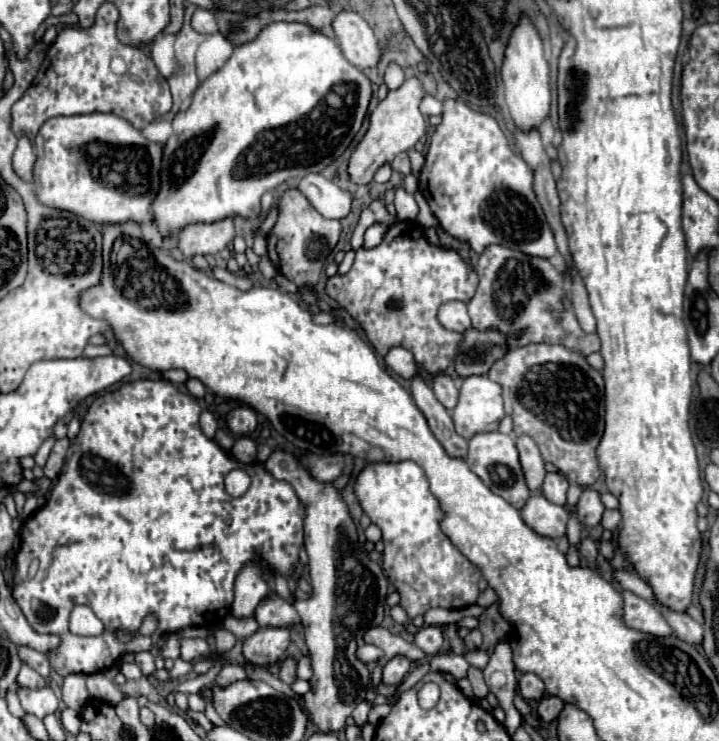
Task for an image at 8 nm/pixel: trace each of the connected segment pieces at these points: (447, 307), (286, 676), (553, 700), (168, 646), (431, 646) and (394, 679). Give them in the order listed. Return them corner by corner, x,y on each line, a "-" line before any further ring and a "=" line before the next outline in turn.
459,301
443,303
443,307
439,307
439,323
449,331
465,333
467,329
471,329
471,319
469,319
469,313
467,313
467,305
459,303
=
285,659
285,661
283,661
281,673
279,673
279,677
281,677
283,683
291,685
291,683
295,681
295,667
297,667
297,661
293,661
293,659
=
543,695
543,697
537,701
535,711
537,711
537,715
539,715
539,719
541,719
543,723
551,723
551,721
555,721
555,719
561,715
563,707
565,707
565,703
563,703
559,697
=
171,633
171,635
165,639
165,643
163,643
163,647
161,647
161,653
163,653
163,657
179,659
179,655
181,655
179,647
181,647
181,637
179,637
177,633
=
421,627
417,633
415,633
415,645
427,653
427,655
437,655
441,649
443,649
443,633
441,633
441,627
=
401,655
393,657
393,659
383,667
383,683
397,687
397,685
403,681
403,677
407,675
409,667
411,667
411,661
409,661
407,657
401,657

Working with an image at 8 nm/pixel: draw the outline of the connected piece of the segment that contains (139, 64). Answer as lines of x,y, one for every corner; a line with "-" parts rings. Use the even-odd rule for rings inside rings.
105,3
89,29
65,27
59,31
33,83
11,107
11,129
17,137
29,137
33,143
47,119
83,113
113,113
145,129
153,119
171,109
173,99
167,81
143,49
123,45
117,39
117,21
119,11
115,5
-
117,65
121,65
121,73
117,73

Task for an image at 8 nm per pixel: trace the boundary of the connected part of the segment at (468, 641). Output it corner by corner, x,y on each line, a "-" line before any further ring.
473,629
473,631
465,637
465,645
467,645
469,651
481,649
481,645
483,645
483,635
481,635
481,631
479,631
479,629

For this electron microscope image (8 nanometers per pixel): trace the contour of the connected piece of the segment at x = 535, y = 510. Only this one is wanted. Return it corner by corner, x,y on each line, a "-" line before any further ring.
533,493
521,509
523,521
539,535
561,537
569,519
569,509
547,501
541,493

